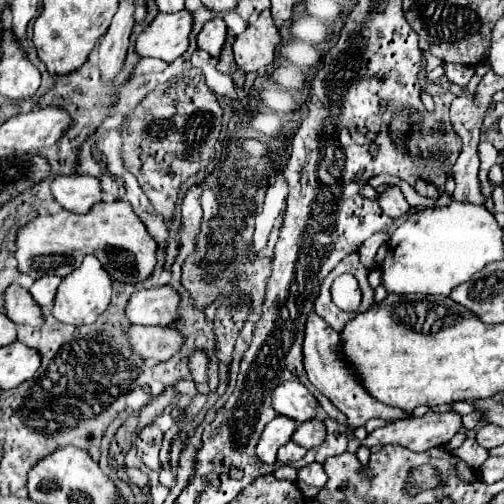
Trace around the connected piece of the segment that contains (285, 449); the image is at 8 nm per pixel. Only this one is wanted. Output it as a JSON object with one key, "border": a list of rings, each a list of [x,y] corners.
{"border":[[[289,442],[289,444],[285,444],[285,446],[279,448],[279,452],[277,452],[277,460],[283,462],[283,464],[287,464],[287,462],[295,462],[295,460],[301,460],[301,458],[305,456],[305,452],[307,452],[305,448],[301,448],[301,446]]]}

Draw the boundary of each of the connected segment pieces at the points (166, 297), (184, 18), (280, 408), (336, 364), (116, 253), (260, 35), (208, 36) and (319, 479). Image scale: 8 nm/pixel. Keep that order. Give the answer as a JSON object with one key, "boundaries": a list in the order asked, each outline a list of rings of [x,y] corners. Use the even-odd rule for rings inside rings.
{"boundaries":[[[[171,286],[139,290],[129,296],[127,320],[143,326],[167,326],[175,320],[179,294]]],[[[181,10],[175,14],[157,14],[151,24],[143,28],[143,32],[135,40],[135,52],[139,56],[151,56],[159,58],[167,64],[171,64],[175,58],[179,58],[189,42],[193,20],[189,10]]],[[[293,380],[279,384],[275,388],[273,408],[281,416],[287,416],[295,422],[305,422],[315,418],[317,400],[313,398],[313,394],[309,394],[309,390],[299,380]]],[[[311,312],[307,316],[305,322],[305,340],[303,340],[303,366],[307,372],[309,382],[323,392],[345,416],[347,416],[347,424],[349,428],[359,428],[365,426],[367,420],[371,418],[383,418],[383,420],[401,420],[407,414],[399,408],[391,408],[387,404],[381,404],[379,400],[373,400],[373,396],[369,396],[369,392],[361,386],[361,382],[355,378],[355,374],[351,372],[351,368],[347,366],[347,362],[341,358],[339,354],[339,336],[333,328],[329,328],[329,324],[317,316],[317,312]]],[[[123,200],[99,202],[85,214],[73,214],[61,210],[57,214],[35,216],[27,224],[19,226],[15,240],[17,270],[37,280],[41,276],[67,276],[81,264],[87,254],[93,254],[103,262],[103,268],[119,282],[143,282],[155,268],[157,242],[149,236],[143,222],[135,216],[131,204]]],[[[263,10],[259,18],[249,24],[233,42],[233,56],[239,68],[245,72],[257,72],[269,66],[275,58],[275,48],[281,46],[279,30],[269,10]]],[[[217,16],[217,18],[209,20],[209,22],[205,22],[201,32],[197,34],[197,46],[203,48],[205,52],[209,52],[211,56],[219,56],[219,52],[221,52],[221,48],[225,44],[225,32],[227,32],[227,26]]],[[[319,462],[305,464],[303,468],[297,470],[297,476],[299,476],[299,480],[303,480],[305,484],[317,486],[317,488],[325,486],[325,480],[327,480],[327,474],[325,474],[325,470],[323,470],[323,466],[321,466]]]]}

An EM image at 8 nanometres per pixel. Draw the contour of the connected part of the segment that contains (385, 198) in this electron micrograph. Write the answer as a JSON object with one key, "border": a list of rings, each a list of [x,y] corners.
{"border":[[[389,184],[381,194],[379,194],[379,206],[383,208],[383,212],[387,214],[387,216],[391,216],[391,218],[401,218],[401,216],[405,216],[407,212],[409,212],[409,204],[407,204],[407,200],[405,200],[405,196],[403,196],[403,192],[399,190],[399,186],[397,184]]]}

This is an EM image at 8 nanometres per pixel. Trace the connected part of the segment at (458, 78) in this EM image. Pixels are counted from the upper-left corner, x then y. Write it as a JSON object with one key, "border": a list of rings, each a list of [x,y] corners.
{"border":[[[443,62],[445,76],[459,86],[466,86],[475,73],[473,66],[459,63]]]}

